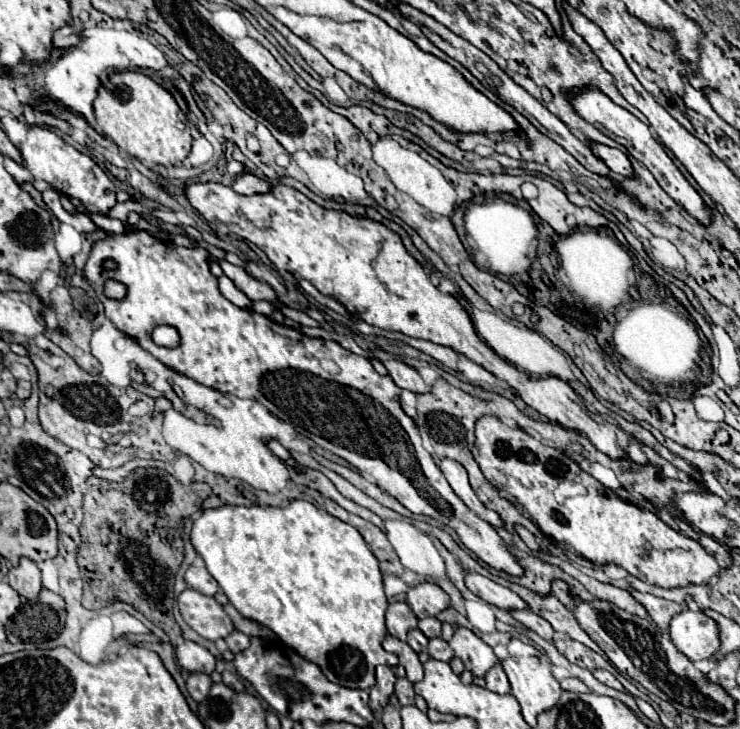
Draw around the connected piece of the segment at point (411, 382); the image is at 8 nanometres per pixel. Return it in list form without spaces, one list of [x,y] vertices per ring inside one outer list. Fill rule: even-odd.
[[[380,359],[380,361],[388,369],[388,375],[394,379],[394,383],[400,389],[408,389],[414,393],[432,391],[432,385],[424,383],[424,379],[418,375],[418,371],[412,369],[410,365],[406,365],[404,361],[398,361],[398,359]]]

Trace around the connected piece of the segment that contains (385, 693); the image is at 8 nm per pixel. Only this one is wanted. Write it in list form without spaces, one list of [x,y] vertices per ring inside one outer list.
[[[378,667],[376,669],[376,685],[370,687],[370,707],[374,711],[382,711],[390,699],[390,695],[394,693],[394,683],[396,683],[396,675],[392,673],[390,667]]]

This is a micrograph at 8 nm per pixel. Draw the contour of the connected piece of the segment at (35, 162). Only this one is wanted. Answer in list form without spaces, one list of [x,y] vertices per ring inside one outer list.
[[[30,127],[26,141],[18,147],[22,157],[28,163],[30,173],[36,179],[42,179],[50,183],[56,191],[76,197],[78,201],[84,203],[84,207],[90,213],[96,215],[106,215],[114,205],[116,205],[116,185],[112,183],[110,175],[92,161],[92,157],[80,153],[76,147],[68,145],[62,137],[58,137],[52,129],[44,127]]]

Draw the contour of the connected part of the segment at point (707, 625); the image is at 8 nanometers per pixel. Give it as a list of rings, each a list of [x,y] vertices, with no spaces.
[[[682,611],[670,621],[670,639],[692,661],[712,657],[720,647],[720,627],[704,611]]]

